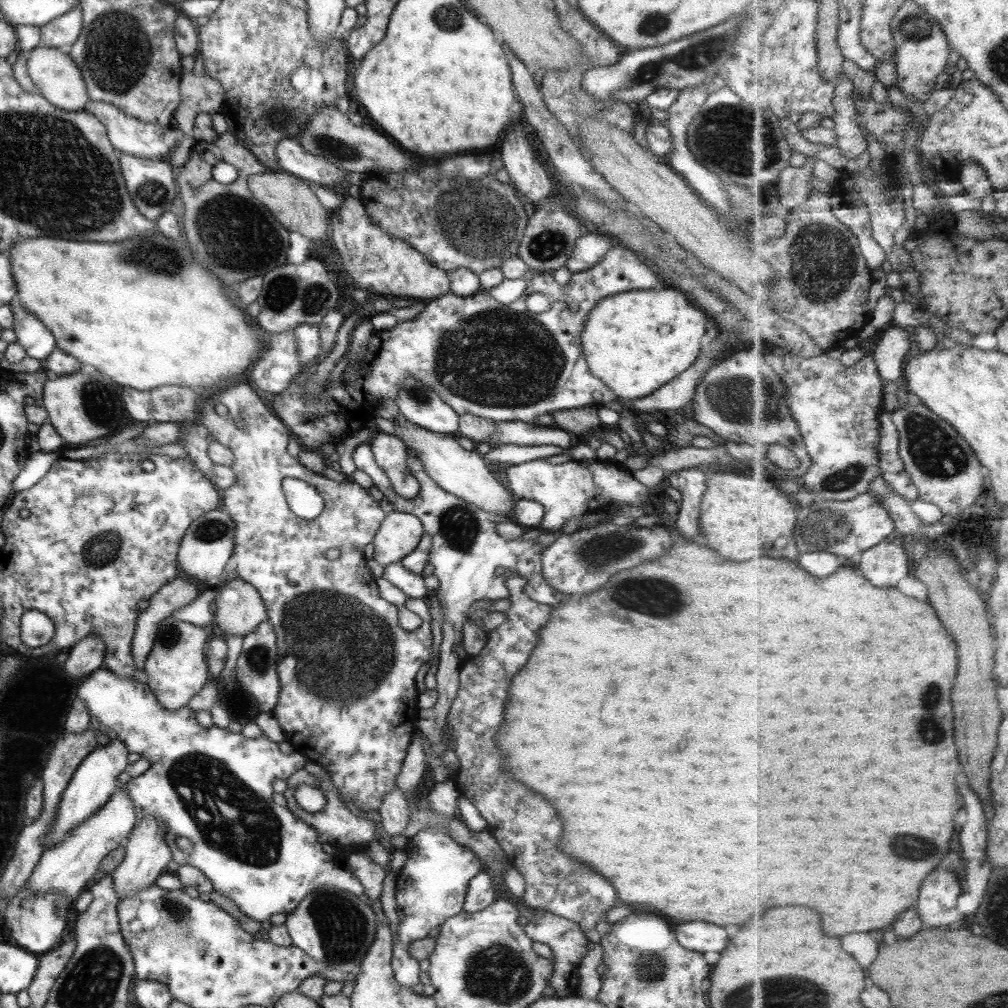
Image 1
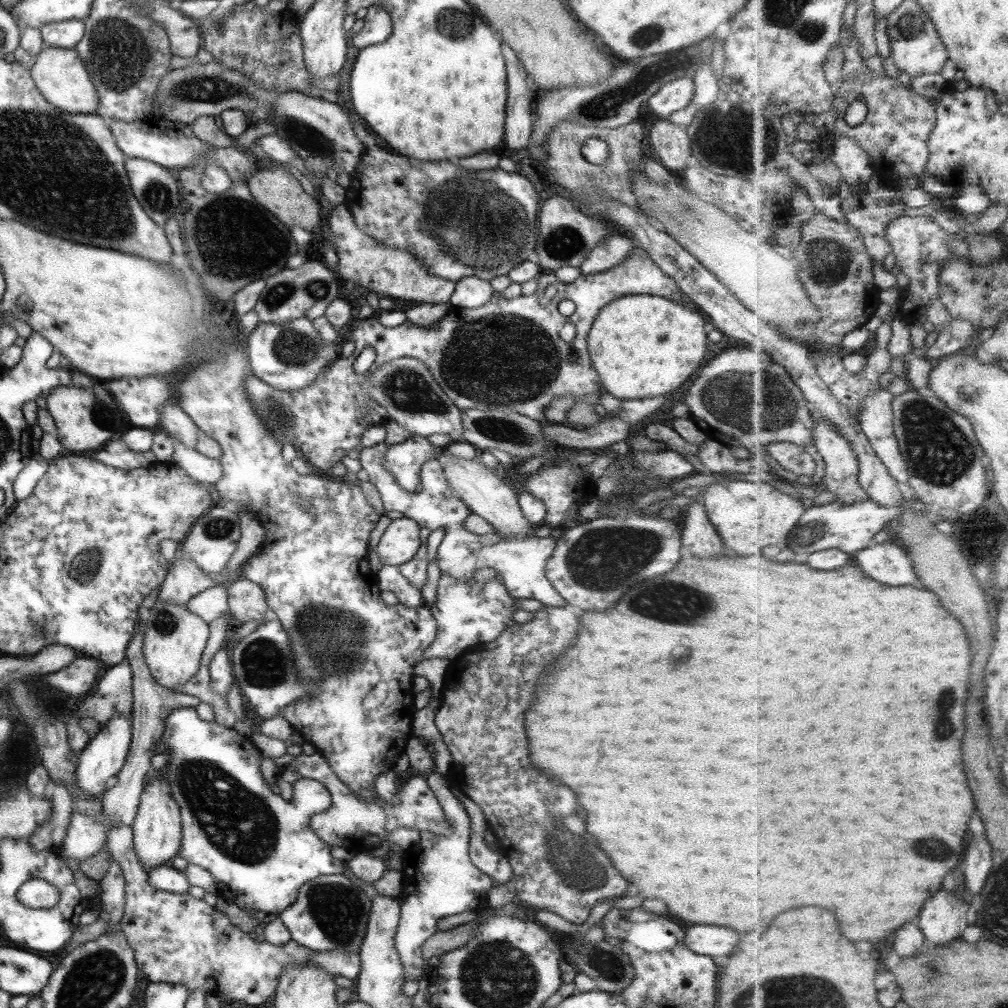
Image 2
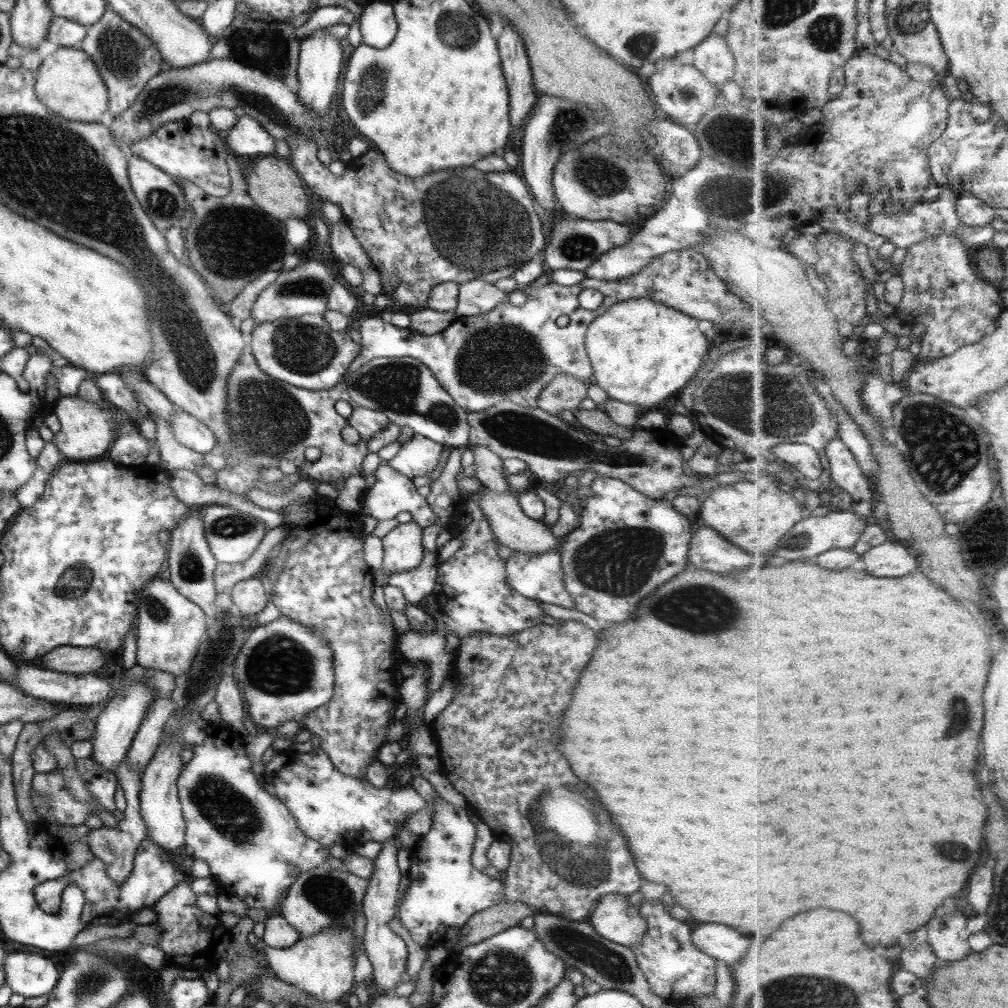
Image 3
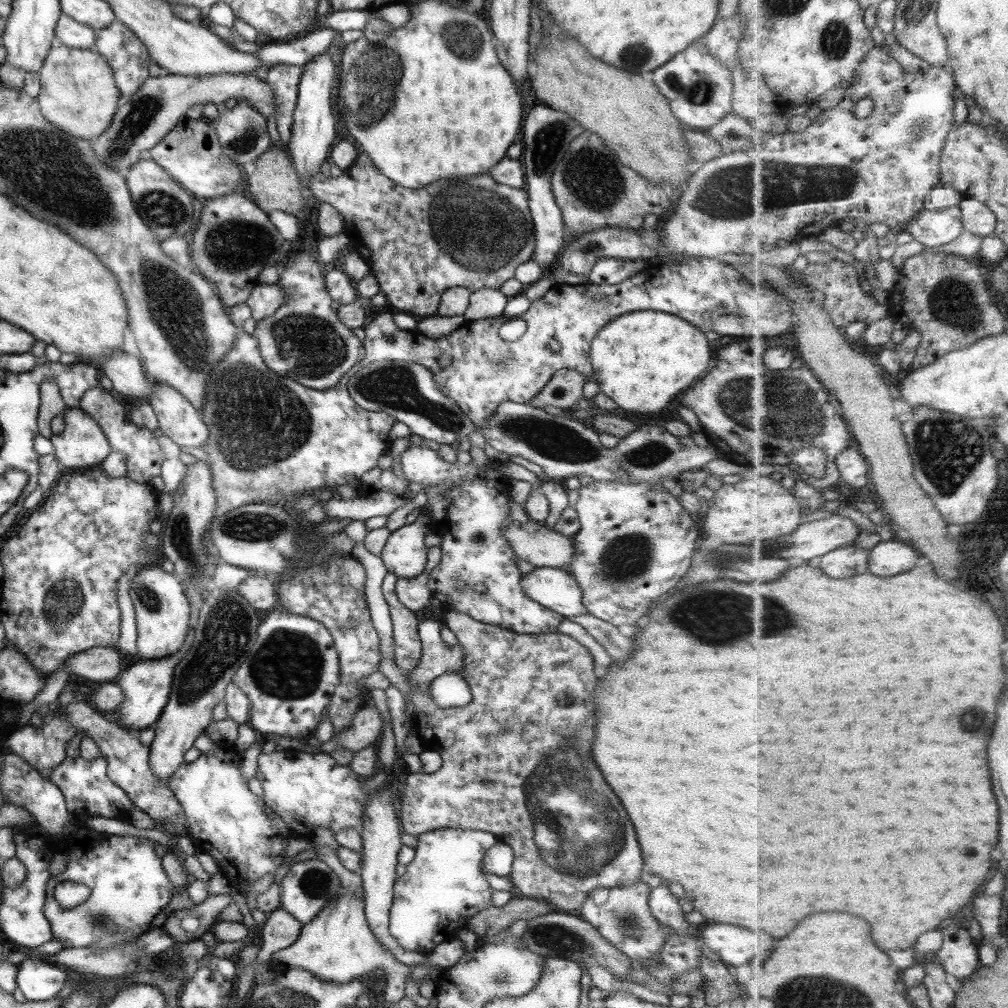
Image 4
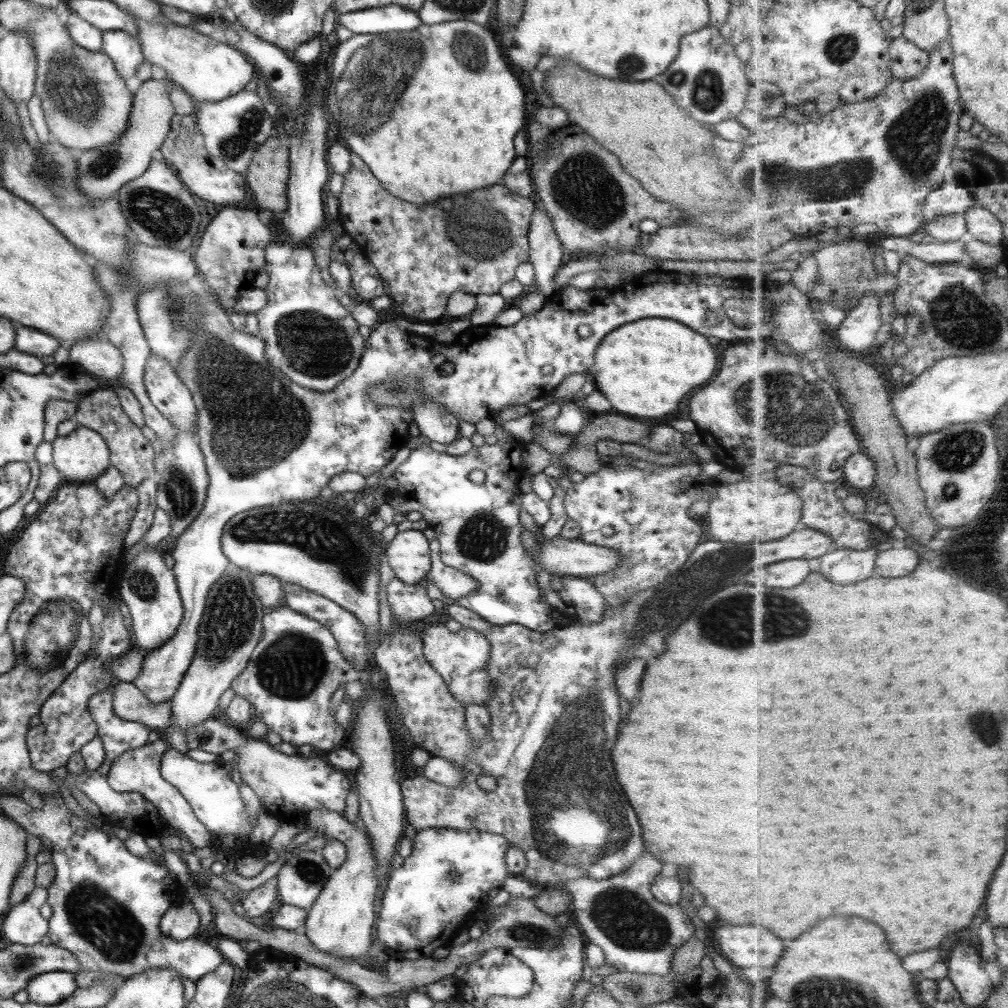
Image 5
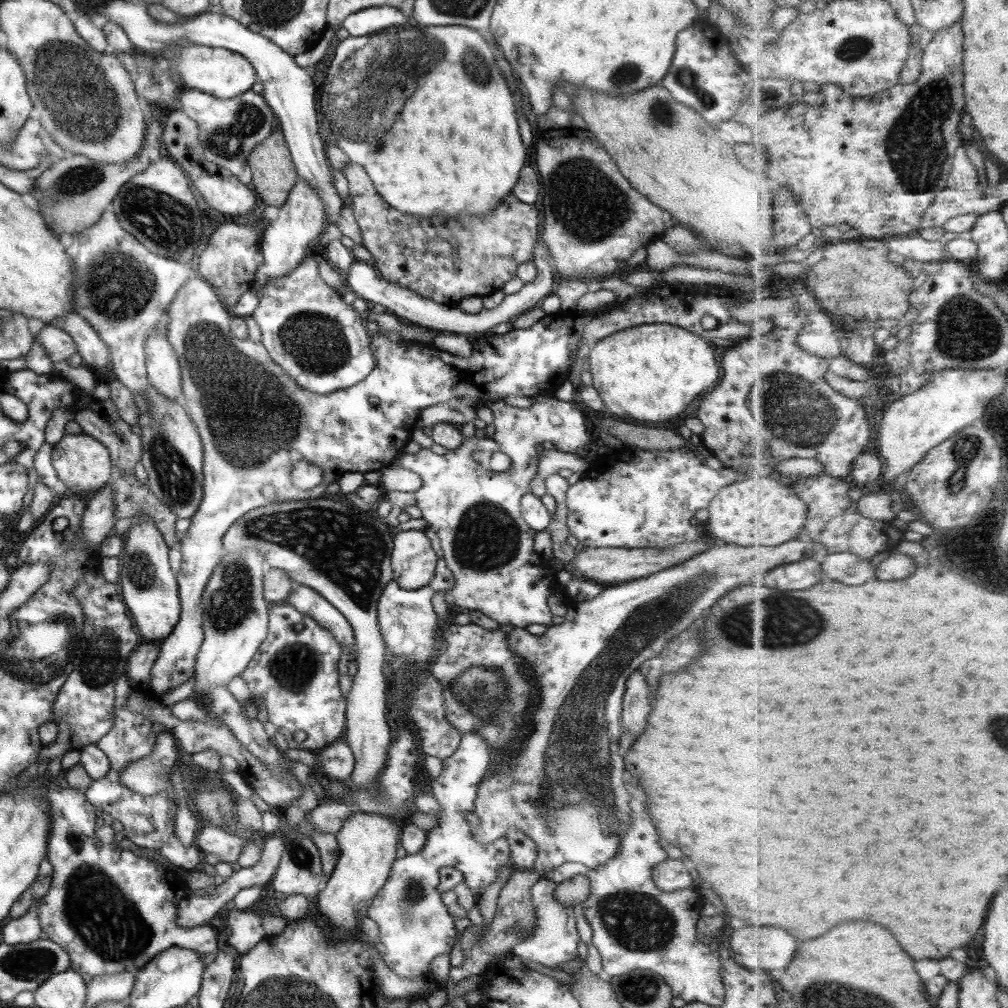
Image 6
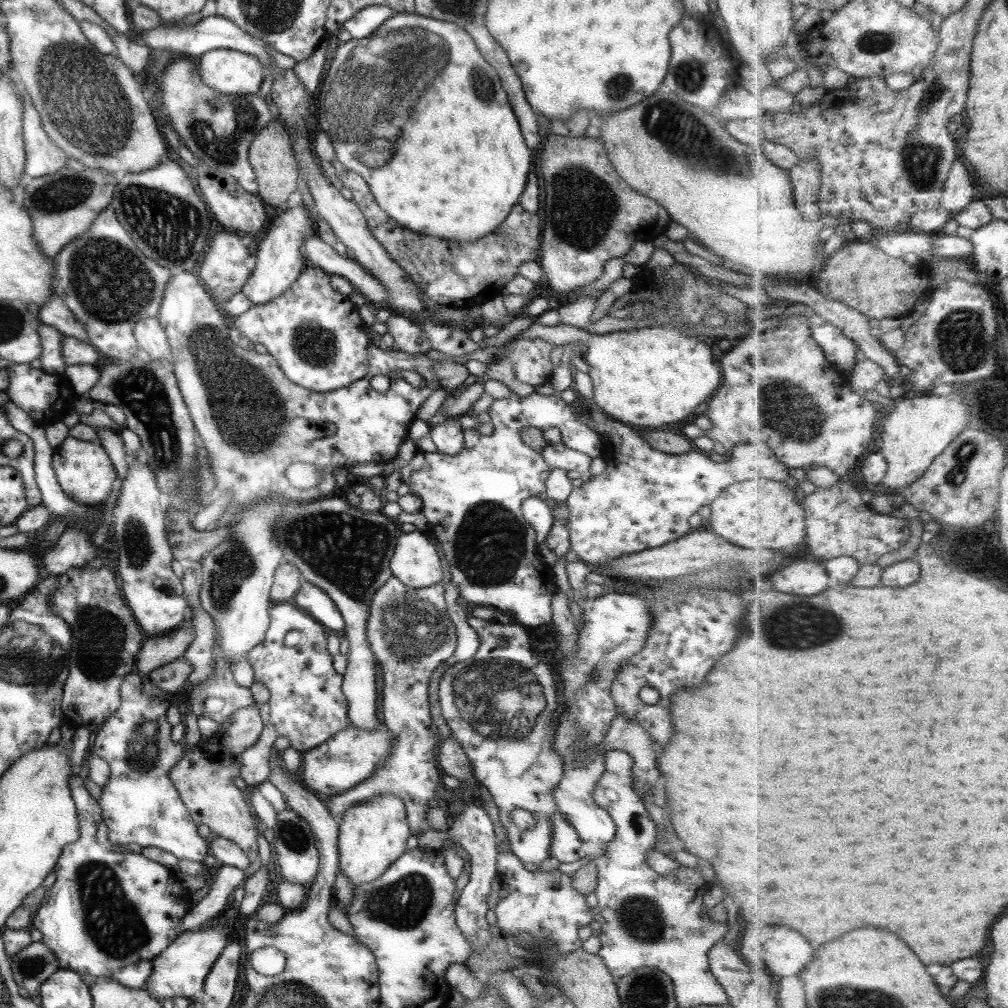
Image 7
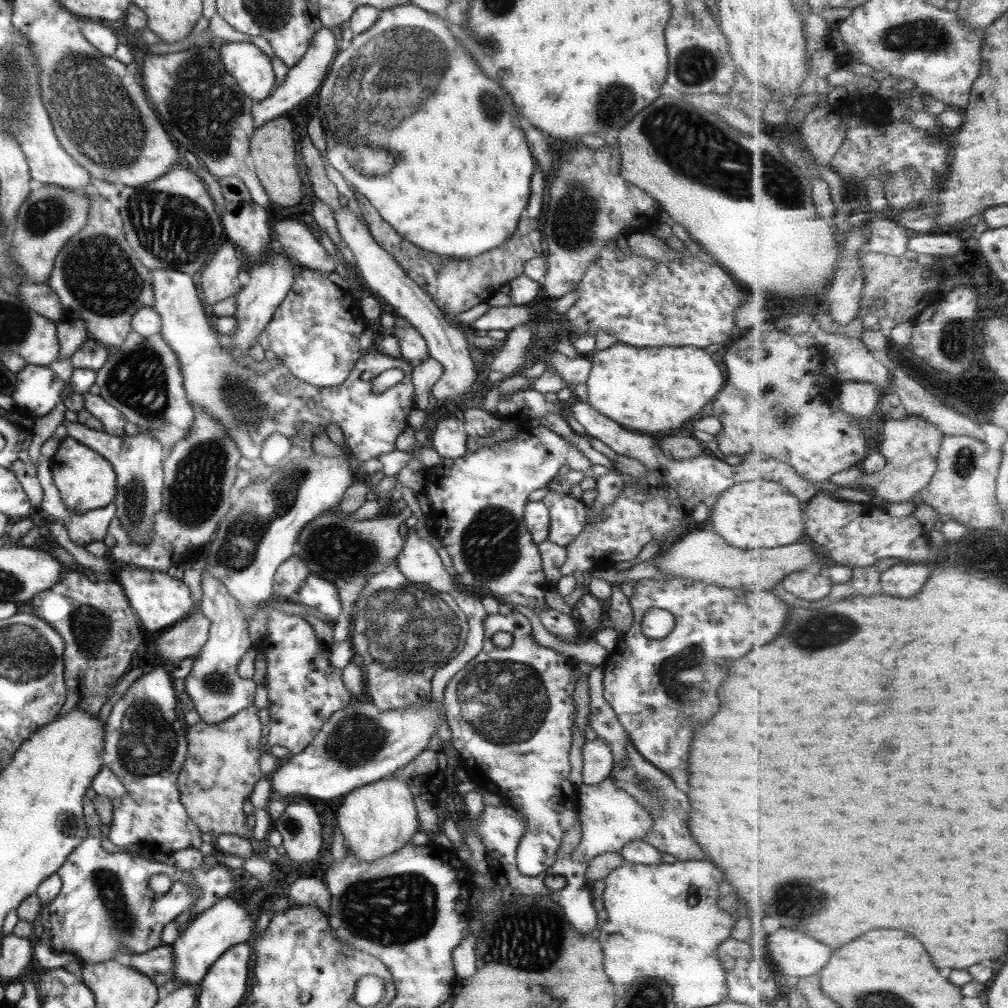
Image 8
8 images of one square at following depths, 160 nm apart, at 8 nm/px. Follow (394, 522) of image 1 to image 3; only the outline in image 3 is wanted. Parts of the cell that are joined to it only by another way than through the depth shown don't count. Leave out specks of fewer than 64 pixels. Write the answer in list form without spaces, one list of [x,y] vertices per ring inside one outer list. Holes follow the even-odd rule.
[[[412,520],[398,523],[380,539],[383,552],[382,568],[373,574],[377,590],[387,584],[386,578],[389,575],[415,568],[423,552],[422,528]]]

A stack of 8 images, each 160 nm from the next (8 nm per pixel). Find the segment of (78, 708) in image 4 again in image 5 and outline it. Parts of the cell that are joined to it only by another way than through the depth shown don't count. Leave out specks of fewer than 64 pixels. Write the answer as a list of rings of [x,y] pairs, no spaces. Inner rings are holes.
[[[161,738],[153,743],[145,743],[135,750],[125,750],[109,767],[106,774],[107,784],[115,792],[137,793],[148,800],[158,810],[166,826],[175,829],[181,836],[187,838],[191,847],[209,847],[213,843],[211,833],[196,819],[192,808],[181,793],[161,778],[160,761],[166,750],[167,743]]]

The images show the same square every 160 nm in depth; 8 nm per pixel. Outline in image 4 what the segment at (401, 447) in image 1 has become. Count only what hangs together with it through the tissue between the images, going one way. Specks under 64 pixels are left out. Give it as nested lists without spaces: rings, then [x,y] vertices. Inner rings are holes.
[[[424,445],[407,447],[400,453],[400,463],[407,482],[417,482],[423,489],[437,483],[446,485],[443,493],[437,497],[436,503],[431,507],[430,528],[442,540],[438,546],[441,551],[440,561],[429,571],[427,579],[427,588],[431,598],[437,598],[438,605],[444,611],[457,610],[457,613],[467,615],[477,622],[510,629],[516,634],[537,635],[558,632],[557,626],[564,618],[531,600],[519,586],[521,573],[515,566],[518,556],[502,537],[500,528],[502,520],[509,517],[508,494],[499,494],[501,490],[505,490],[503,476],[497,476],[497,470],[493,466],[475,467],[471,461],[466,464],[457,461],[448,463]],[[473,584],[485,586],[485,592],[478,592],[467,587],[457,589],[458,586],[473,586]]]

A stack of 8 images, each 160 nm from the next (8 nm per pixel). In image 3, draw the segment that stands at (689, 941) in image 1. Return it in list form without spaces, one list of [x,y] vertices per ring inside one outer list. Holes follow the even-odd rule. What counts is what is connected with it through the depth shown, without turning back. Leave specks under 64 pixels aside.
[[[701,924],[690,934],[691,944],[721,962],[735,962],[745,954],[749,940],[723,924]]]

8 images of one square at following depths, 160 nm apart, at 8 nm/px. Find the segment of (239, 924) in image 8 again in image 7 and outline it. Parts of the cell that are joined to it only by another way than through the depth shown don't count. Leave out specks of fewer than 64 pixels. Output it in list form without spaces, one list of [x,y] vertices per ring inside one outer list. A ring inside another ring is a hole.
[[[213,920],[204,929],[185,930],[176,936],[155,958],[150,960],[151,974],[145,981],[144,990],[151,998],[159,1001],[161,998],[173,999],[175,996],[198,999],[203,983],[216,956],[227,944],[229,931],[219,920]]]

